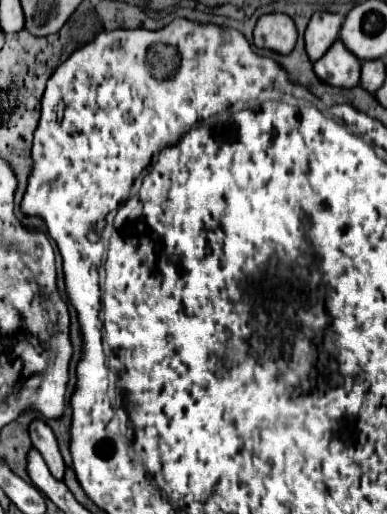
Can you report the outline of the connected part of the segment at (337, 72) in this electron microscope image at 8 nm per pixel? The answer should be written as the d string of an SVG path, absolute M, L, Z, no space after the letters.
M336 41L322 59L314 63L314 73L320 81L326 81L334 87L354 87L360 81L360 61L344 49L340 41Z

